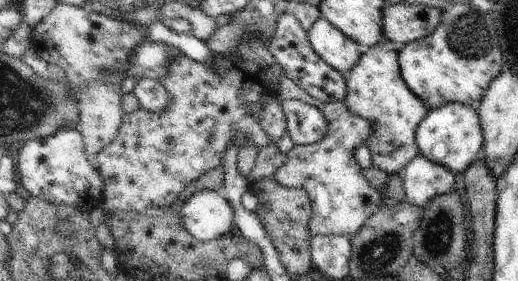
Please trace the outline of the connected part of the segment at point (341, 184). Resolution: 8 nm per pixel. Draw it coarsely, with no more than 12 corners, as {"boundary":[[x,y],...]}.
{"boundary":[[286,76],[278,94],[322,110],[327,133],[273,174],[304,187],[311,235],[352,238],[386,202],[353,150],[374,123]]}

